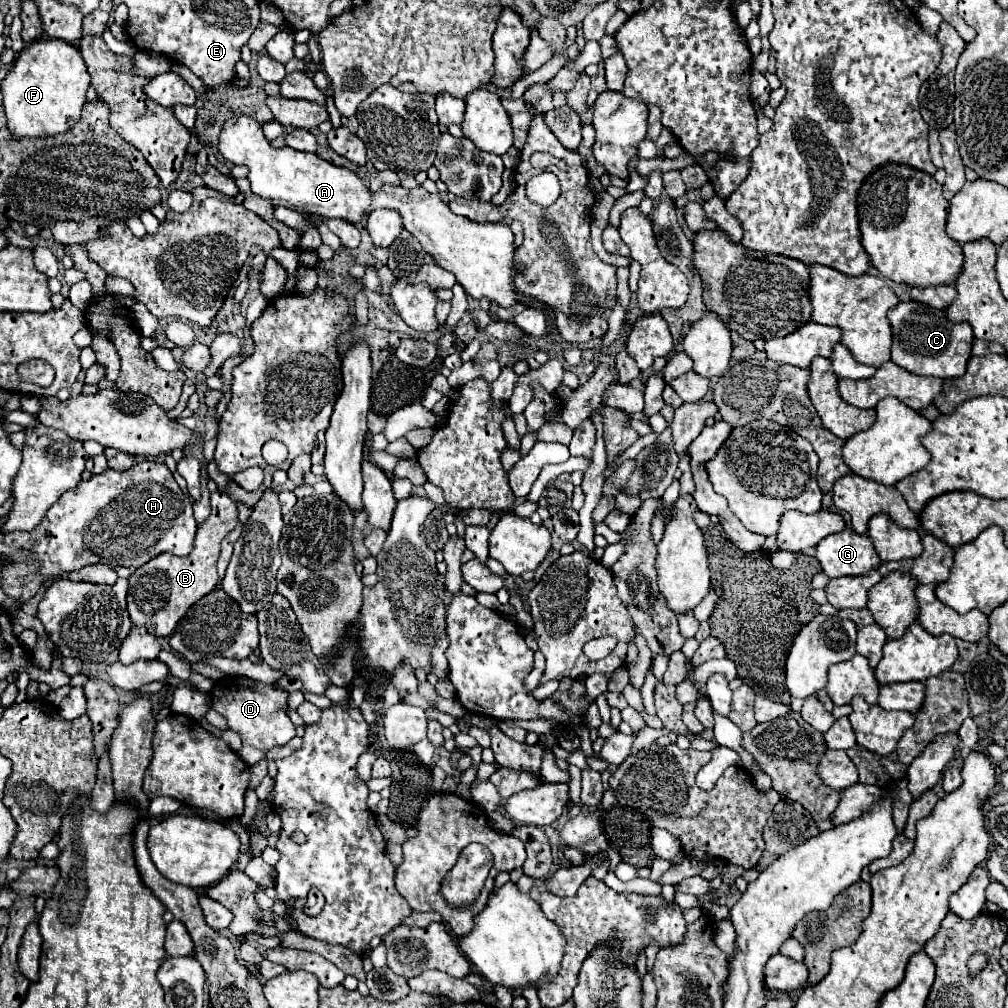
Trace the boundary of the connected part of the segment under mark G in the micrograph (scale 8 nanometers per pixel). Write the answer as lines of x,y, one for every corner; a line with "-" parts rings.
849,528
821,540
817,544
815,556
821,564
821,570
829,578
861,576
875,570
881,564
873,540

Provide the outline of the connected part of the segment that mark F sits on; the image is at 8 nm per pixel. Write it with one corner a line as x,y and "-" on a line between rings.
41,38
35,44
27,44
15,56
13,68
1,84
9,130
19,138
53,136
71,130
81,116
83,104
87,102
87,88
89,74
81,52
73,44
55,38

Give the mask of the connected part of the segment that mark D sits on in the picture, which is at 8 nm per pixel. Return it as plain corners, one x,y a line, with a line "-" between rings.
225,676
217,680
211,690
211,708
227,718
229,728
241,736
243,744
267,752
275,746
285,746
295,738
295,724
287,716
287,696
289,692
279,684
263,684
243,676

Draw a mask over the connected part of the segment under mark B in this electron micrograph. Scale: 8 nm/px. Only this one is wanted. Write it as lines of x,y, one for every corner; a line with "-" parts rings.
211,492
211,514
203,524
197,528
197,538
195,538
195,548
189,556
175,556
169,552
163,552
163,556
155,556
155,560
149,560
141,568
137,568
129,576
129,594
127,594
127,606
129,606
129,616
131,622
137,626
145,626
153,636
165,638
169,636
177,622
183,618
183,614
203,596
207,596
211,590
217,586
217,558
221,552
221,540
237,526
237,506
229,496
223,496
219,492

